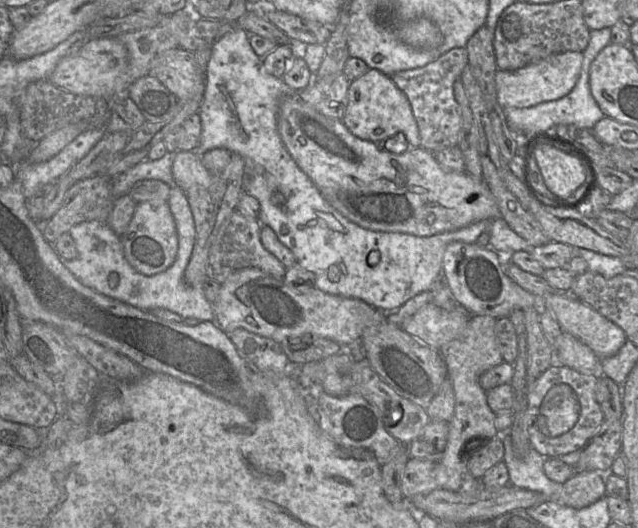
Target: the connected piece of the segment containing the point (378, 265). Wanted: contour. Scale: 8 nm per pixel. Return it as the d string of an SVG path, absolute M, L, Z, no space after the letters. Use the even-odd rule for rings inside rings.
M235 27L232 31L226 33L221 39L215 42L211 48L211 55L208 61L206 70L205 70L205 92L203 95L203 100L201 102L198 114L201 118L202 124L202 133L200 144L195 152L200 157L206 153L207 151L215 148L224 148L230 151L231 153L239 154L243 157L245 161L245 174L244 174L244 192L248 195L253 196L260 203L260 211L258 216L258 221L261 225L265 225L270 227L274 233L276 234L278 240L287 247L294 255L296 262L299 263L304 269L312 272L315 275L314 286L319 290L331 294L342 296L346 298L356 298L364 301L365 303L371 305L377 310L389 311L393 309L398 309L402 306L407 300L419 294L422 291L426 291L430 289L433 281L442 275L442 259L444 255L444 251L448 244L452 242L464 242L469 244L474 244L475 240L480 236L480 234L486 229L490 229L490 238L489 245L493 250L502 255L509 255L516 251L524 250L528 251L530 248L536 247L531 246L530 243L519 236L516 232L514 232L505 220L499 216L492 220L482 220L475 223L472 223L466 227L460 228L455 231L443 232L439 234L435 234L428 237L419 237L407 233L398 233L398 232L381 232L381 231L372 231L365 228L360 227L359 225L353 223L346 217L344 217L340 212L338 212L335 208L333 208L328 201L323 197L318 188L314 185L314 183L310 180L310 178L297 166L295 161L292 159L291 155L287 151L284 146L277 126L278 120L278 112L281 100L289 95L294 95L297 91L291 89L287 86L281 78L276 78L275 76L269 74L263 64L263 58L259 57L253 50L250 42L249 42L249 33L240 27ZM233 54L238 55L238 61L233 59ZM285 226L287 229L286 233L282 232L282 227Z

